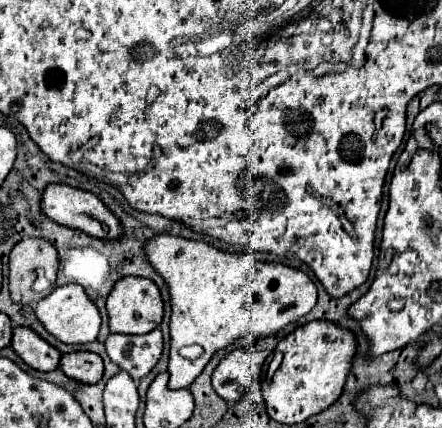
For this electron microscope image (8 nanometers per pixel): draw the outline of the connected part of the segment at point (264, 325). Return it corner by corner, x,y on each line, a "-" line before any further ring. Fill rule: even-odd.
162,233
146,243
146,255
148,261
154,265
154,269
166,279
172,297
172,319
170,319
172,343
170,343
170,363
168,363
170,389
190,387
192,381
202,373
210,357
218,349
232,343
234,339
246,333
258,333
258,335
278,333
288,323
294,323
300,317
308,315
310,309
316,305
316,285
304,271
288,267
284,263
262,261
258,253
252,251
232,253
232,251
218,249
206,241
192,241
192,239
-
194,343
204,349
202,355
196,359
182,357
180,349

